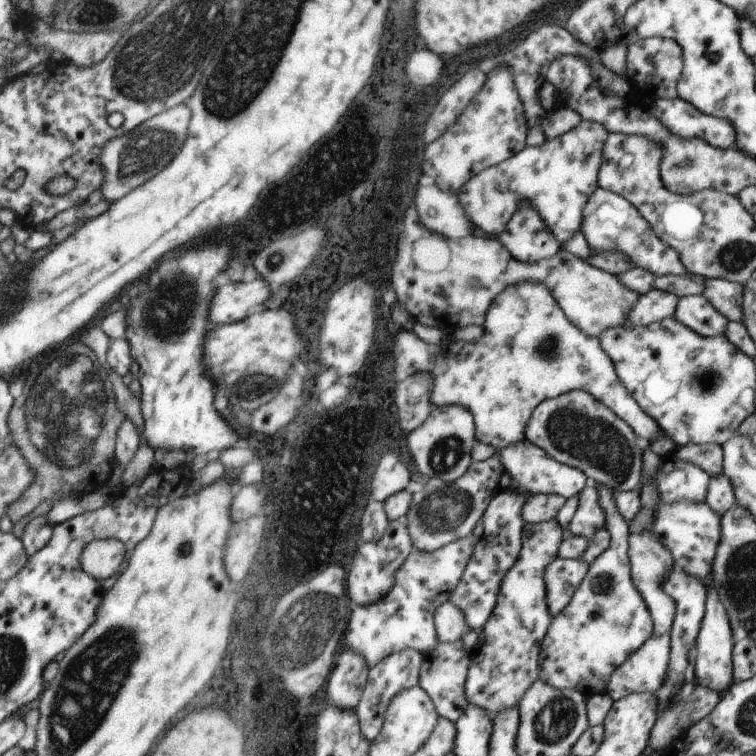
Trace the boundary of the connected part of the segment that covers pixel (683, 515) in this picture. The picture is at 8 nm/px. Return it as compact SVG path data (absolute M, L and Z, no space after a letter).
M677 500L673 504L661 502L653 510L653 524L649 534L669 550L677 568L685 570L687 576L707 584L711 576L715 550L719 544L721 534L719 524L721 524L719 514L715 514L715 510L711 510L711 506L707 506L705 502L691 502L691 500Z

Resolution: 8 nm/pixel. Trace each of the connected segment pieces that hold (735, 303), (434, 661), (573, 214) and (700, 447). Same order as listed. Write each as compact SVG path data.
M703 278L703 280L705 284L701 296L707 298L707 302L711 302L711 306L715 306L715 310L719 310L723 318L727 318L727 322L741 322L743 286L721 278Z
M461 640L455 642L439 642L435 652L425 652L421 654L421 676L419 676L419 688L427 692L431 702L435 704L435 712L439 718L445 718L449 722L457 722L463 712L467 712L467 696L463 684L467 684L467 672L471 666L471 660L467 658L467 650L463 650Z
M583 120L559 138L545 140L541 146L527 146L523 152L503 160L503 164L479 172L479 176L457 192L459 206L471 218L473 226L495 236L509 222L517 202L527 200L561 246L573 232L583 228L587 200L599 188L599 168L603 166L603 144L607 144L607 136L611 134L607 134L603 124Z
M711 442L711 444L695 444L695 446L677 446L675 458L691 462L711 476L723 474L723 446L719 444Z

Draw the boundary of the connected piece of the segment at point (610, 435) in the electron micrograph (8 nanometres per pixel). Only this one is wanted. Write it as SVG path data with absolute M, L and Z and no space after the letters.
M583 390L563 392L563 396L543 400L527 424L525 440L539 446L545 454L555 458L555 462L587 474L591 484L603 484L613 492L629 492L633 488L641 490L643 444L627 422L617 418L607 410L607 406Z

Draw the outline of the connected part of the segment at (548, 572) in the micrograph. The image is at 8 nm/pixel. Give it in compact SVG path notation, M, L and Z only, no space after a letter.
M557 558L547 564L543 570L543 580L547 584L547 608L553 618L569 604L587 570L589 566L583 560Z

